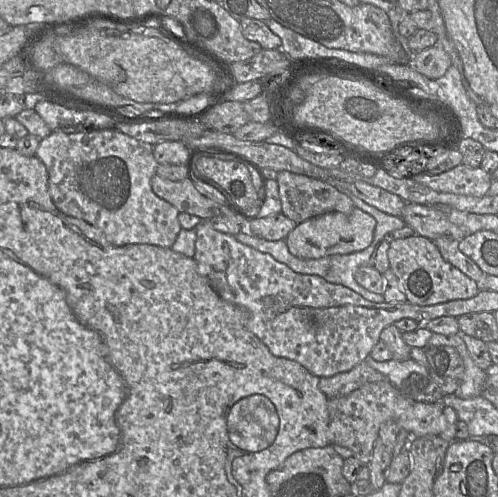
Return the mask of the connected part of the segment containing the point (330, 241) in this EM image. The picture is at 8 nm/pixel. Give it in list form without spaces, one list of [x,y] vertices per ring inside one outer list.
[[[355,206],[349,214],[329,212],[299,223],[285,240],[294,256],[300,259],[318,259],[364,250],[373,241],[375,226],[375,218]]]

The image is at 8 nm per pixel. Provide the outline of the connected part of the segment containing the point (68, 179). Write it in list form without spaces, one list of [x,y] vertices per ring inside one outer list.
[[[114,129],[87,130],[78,133],[53,131],[40,141],[36,151],[48,172],[49,194],[56,208],[63,214],[82,219],[100,229],[107,241],[116,247],[129,244],[151,244],[170,248],[181,226],[178,210],[159,198],[151,188],[157,162],[153,145],[137,140]]]

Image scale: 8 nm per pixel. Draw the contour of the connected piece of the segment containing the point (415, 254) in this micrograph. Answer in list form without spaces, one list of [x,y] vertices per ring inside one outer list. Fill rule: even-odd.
[[[414,235],[393,240],[389,243],[388,259],[390,269],[411,304],[430,306],[457,299],[469,299],[480,291],[480,285],[447,262],[433,241],[426,237]]]

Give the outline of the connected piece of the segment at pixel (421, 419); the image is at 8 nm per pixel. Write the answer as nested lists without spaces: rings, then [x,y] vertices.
[[[389,380],[372,382],[340,398],[328,399],[330,444],[337,444],[353,451],[363,465],[368,465],[380,426],[393,421],[406,430],[411,438],[440,435],[442,432],[442,402],[415,401],[403,394]]]

